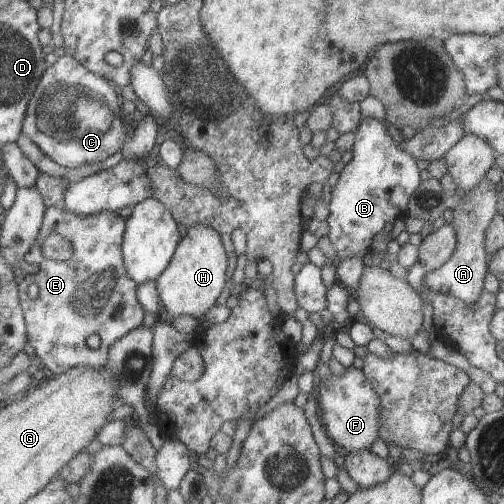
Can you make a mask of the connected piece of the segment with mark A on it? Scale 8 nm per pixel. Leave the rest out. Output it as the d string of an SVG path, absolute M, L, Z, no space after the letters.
M486 176L473 188L470 194L455 195L450 201L453 210L453 230L457 236L457 245L453 255L440 267L432 272L427 272L424 277L425 284L430 288L445 289L448 294L460 297L469 305L478 300L484 289L484 279L489 272L486 263L487 250L486 231L492 219L496 216L498 198L496 197L496 185Z

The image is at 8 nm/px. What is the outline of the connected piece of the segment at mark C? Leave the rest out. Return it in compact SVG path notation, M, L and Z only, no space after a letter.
M60 57L45 74L25 120L25 133L66 168L102 163L122 150L127 123L118 104L119 90L107 78L90 72L76 57Z

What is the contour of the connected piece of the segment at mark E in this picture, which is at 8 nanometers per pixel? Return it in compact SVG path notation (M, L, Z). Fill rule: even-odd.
M66 206L49 207L45 223L34 243L33 249L25 256L32 266L38 266L38 272L30 273L21 283L21 299L25 310L31 344L36 350L38 362L43 362L55 376L62 376L69 370L79 366L103 369L109 362L109 350L131 330L142 325L145 307L137 297L137 282L132 278L125 266L122 250L125 236L125 218L118 213L102 211L96 214L79 215L68 210ZM54 233L66 235L75 244L75 255L67 261L49 259L44 254L44 243ZM98 334L101 344L92 349L86 338Z

